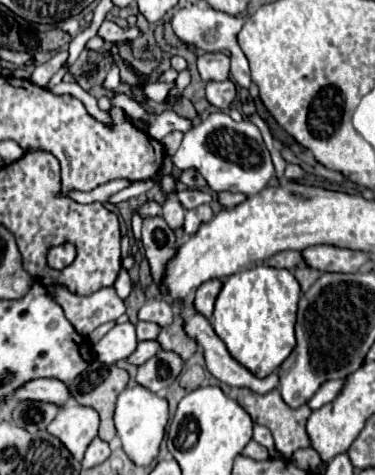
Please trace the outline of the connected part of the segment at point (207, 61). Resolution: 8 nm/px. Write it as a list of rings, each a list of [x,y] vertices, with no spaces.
[[[202,53],[198,71],[204,81],[226,81],[230,77],[230,57],[226,53]]]

